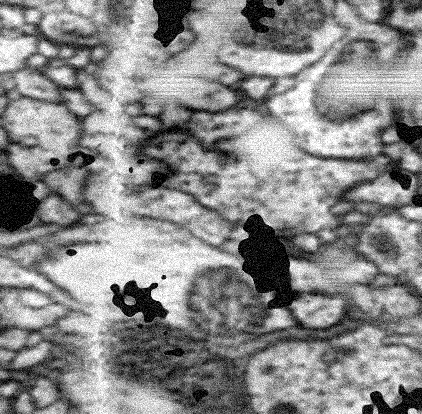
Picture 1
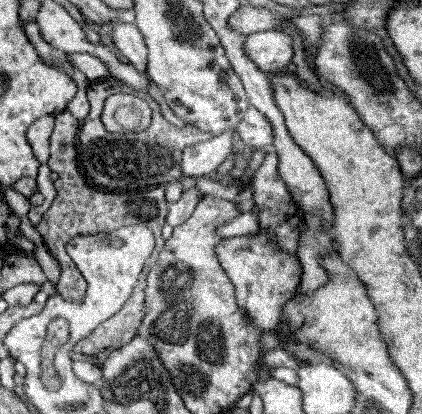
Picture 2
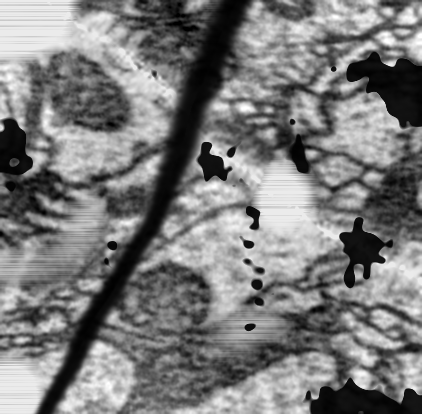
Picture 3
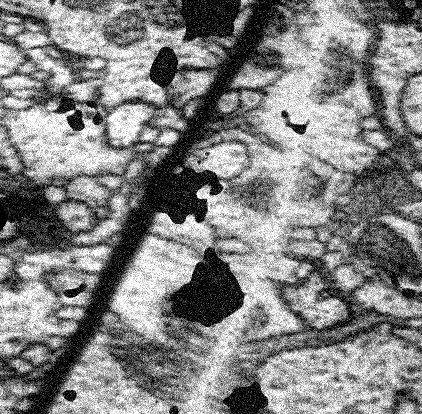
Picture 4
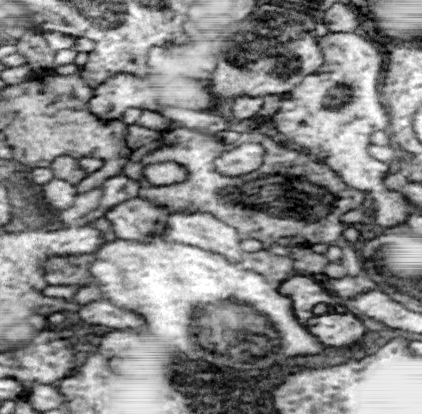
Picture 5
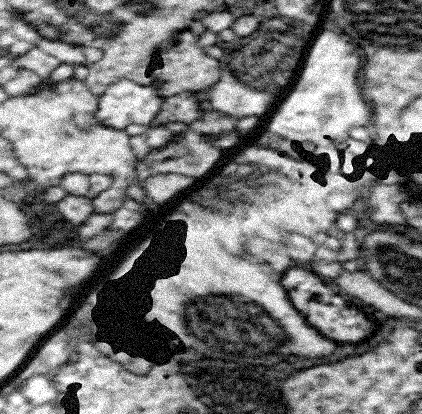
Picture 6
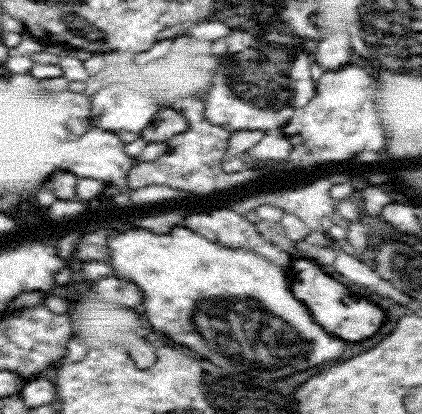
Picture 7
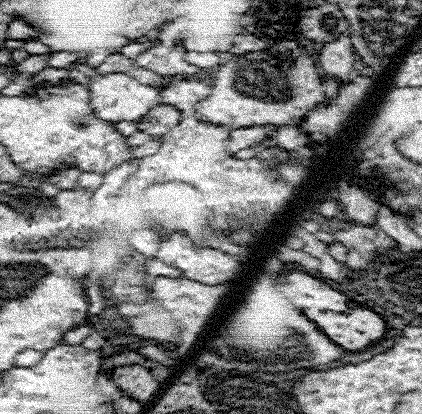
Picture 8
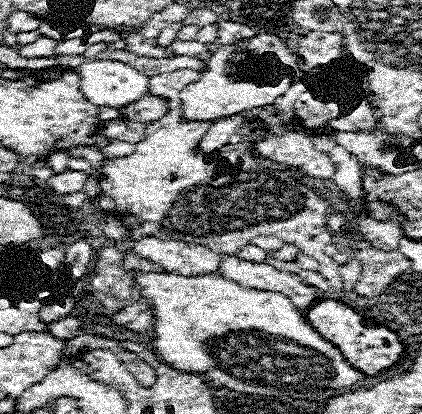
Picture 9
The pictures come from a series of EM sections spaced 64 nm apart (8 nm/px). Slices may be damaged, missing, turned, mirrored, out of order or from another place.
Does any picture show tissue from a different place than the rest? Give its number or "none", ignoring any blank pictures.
2

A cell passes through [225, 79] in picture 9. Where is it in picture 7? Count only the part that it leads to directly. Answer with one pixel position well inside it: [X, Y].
[262, 89]

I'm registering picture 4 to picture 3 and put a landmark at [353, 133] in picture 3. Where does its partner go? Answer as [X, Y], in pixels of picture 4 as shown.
[75, 153]

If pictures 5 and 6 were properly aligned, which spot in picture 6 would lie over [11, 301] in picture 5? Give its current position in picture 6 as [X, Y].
[18, 315]

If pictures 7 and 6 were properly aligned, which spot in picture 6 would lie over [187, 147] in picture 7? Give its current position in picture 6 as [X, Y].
[189, 136]

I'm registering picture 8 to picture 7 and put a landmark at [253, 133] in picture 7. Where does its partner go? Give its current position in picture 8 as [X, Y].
[263, 125]

